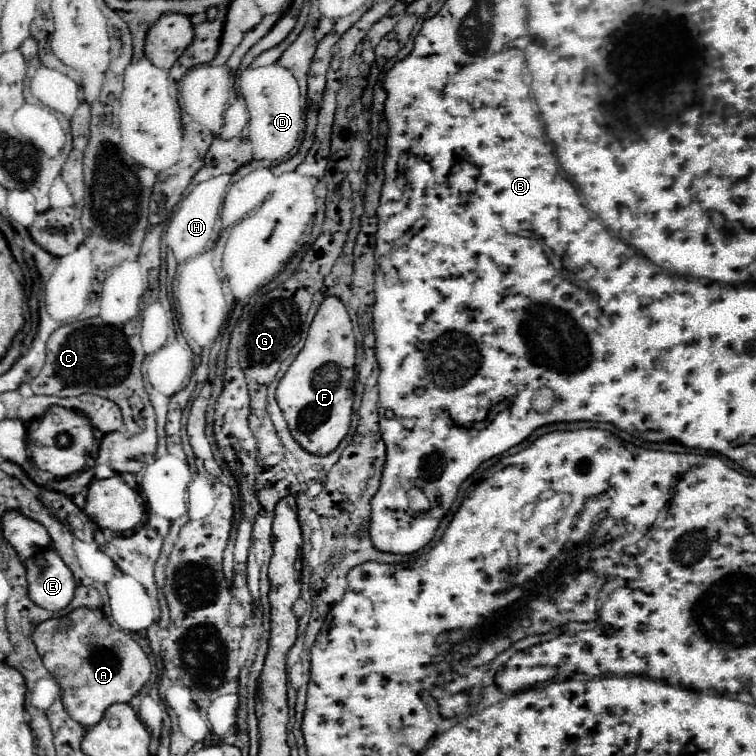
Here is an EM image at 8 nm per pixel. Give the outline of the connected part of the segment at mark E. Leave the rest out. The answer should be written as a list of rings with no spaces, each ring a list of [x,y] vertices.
[[[53,549],[37,553],[25,567],[31,601],[49,611],[61,611],[71,603],[77,585],[71,569]]]

